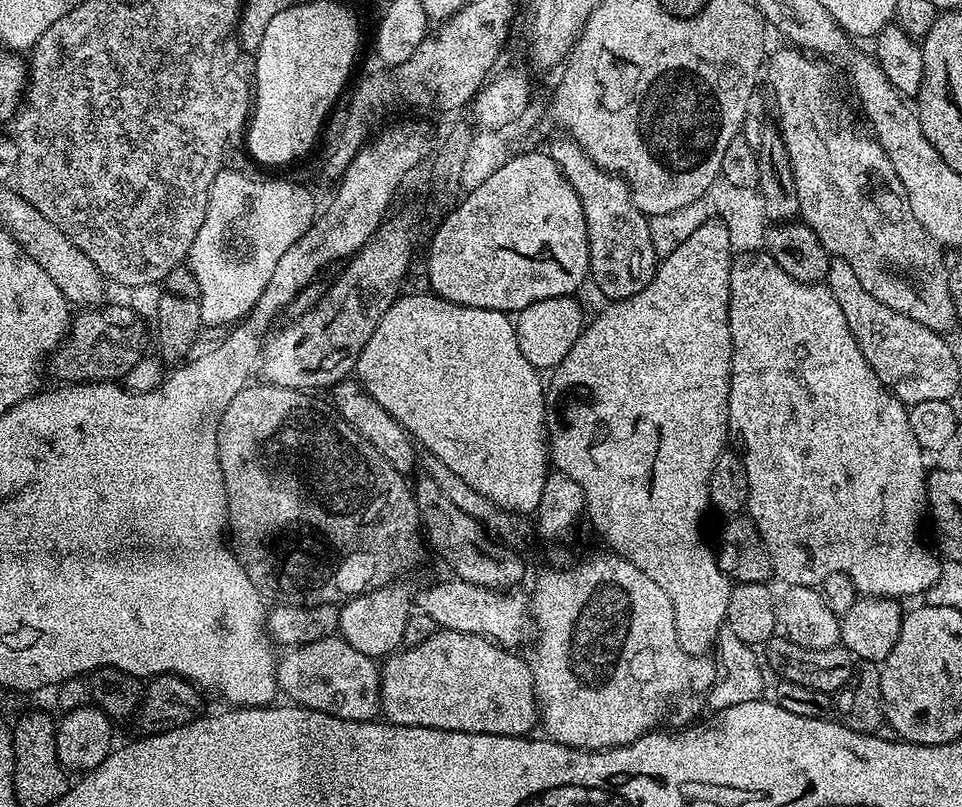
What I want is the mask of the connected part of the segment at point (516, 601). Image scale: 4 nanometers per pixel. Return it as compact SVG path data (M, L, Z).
M455 578L430 585L421 596L419 593L418 608L434 618L437 629L486 636L509 650L519 649L518 646L527 638L528 631L533 631L534 628L530 600L525 593L523 596L520 590L483 588Z

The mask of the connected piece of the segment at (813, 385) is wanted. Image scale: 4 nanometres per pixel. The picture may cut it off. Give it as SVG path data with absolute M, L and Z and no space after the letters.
M767 251L741 252L733 259L732 269L730 270L730 306L728 307L728 317L730 318L730 338L732 339L732 385L730 386L730 398L728 399L728 430L733 441L740 440L738 452L746 466L746 478L748 479L748 506L746 512L756 524L755 535L758 537L760 543L763 544L764 553L768 555L768 560L772 563L775 579L785 580L783 583L788 586L816 588L823 585L824 580L830 578L830 574L846 574L850 578L850 582L854 582L857 593L864 596L901 598L900 596L916 596L919 592L920 595L927 593L928 588L934 586L934 582L938 580L941 561L939 559L936 560L935 554L928 552L927 546L920 541L920 523L926 520L926 513L929 511L929 473L927 471L924 472L926 453L923 448L918 446L918 438L914 438L914 430L910 430L908 408L892 391L886 386L882 386L878 374L874 374L874 370L870 370L870 362L866 362L866 358L862 358L862 350L858 350L858 342L854 342L854 334L850 334L850 325L846 322L846 314L842 314L842 309L839 308L838 302L834 302L834 294L830 294L827 283L803 284L794 278L790 278L790 274L786 274L786 270L782 270L782 266L778 266L778 262L774 262L774 258L768 255Z

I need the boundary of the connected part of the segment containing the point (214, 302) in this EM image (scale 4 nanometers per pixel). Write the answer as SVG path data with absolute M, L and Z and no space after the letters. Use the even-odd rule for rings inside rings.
M222 170L208 191L206 218L187 263L198 280L200 305L205 325L235 325L262 298L278 258L306 234L318 215L316 200L308 188L292 180L259 180L244 172Z

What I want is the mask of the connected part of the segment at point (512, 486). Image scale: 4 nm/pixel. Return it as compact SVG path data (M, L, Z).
M427 294L428 296L401 295L386 314L382 314L382 322L378 322L378 330L370 334L370 342L362 350L354 369L354 376L378 406L386 410L399 424L408 431L408 435L421 449L427 450L431 455L438 457L462 482L474 486L478 494L486 494L490 502L494 502L499 508L517 514L535 513L538 502L542 502L542 486L546 486L546 478L550 471L550 449L546 439L546 409L544 406L545 381L540 381L541 373L530 362L526 362L522 350L518 350L518 338L516 337L515 323L505 313L486 310L485 308L471 308L455 304L449 300L443 300L441 296Z

